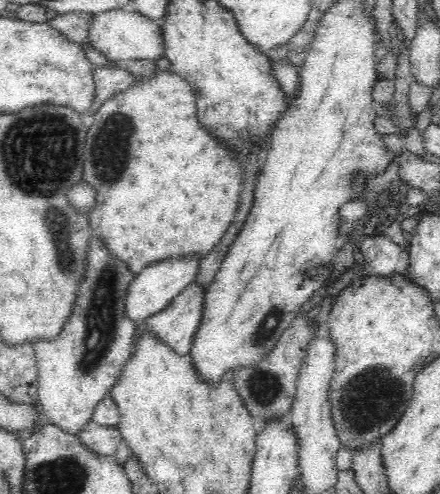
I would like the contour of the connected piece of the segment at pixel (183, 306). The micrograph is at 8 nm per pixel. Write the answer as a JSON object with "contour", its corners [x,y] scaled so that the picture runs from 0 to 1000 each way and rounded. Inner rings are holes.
{"contour":[[[432,571],[375,626],[316,654],[305,674],[305,696],[327,668],[345,664],[355,680],[405,717],[427,717],[457,658],[468,587],[455,571]]]}

